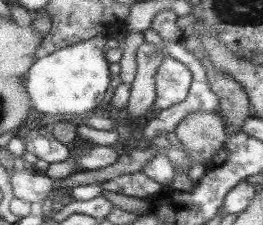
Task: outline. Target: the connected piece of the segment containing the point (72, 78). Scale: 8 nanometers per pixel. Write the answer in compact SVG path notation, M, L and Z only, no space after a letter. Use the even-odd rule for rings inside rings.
M99 34L92 39L37 56L24 77L24 88L33 109L46 115L78 116L101 106L110 81L108 61L102 52L107 38Z

